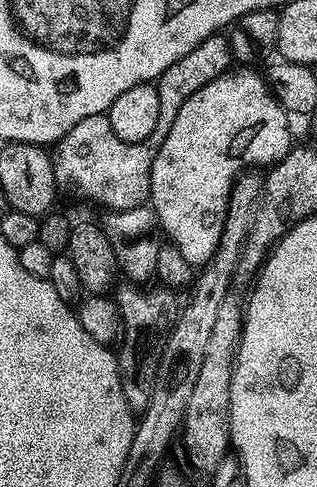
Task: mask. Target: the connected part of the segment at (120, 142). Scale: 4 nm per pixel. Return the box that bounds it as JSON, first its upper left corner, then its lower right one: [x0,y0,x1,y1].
[52,33,231,210]

